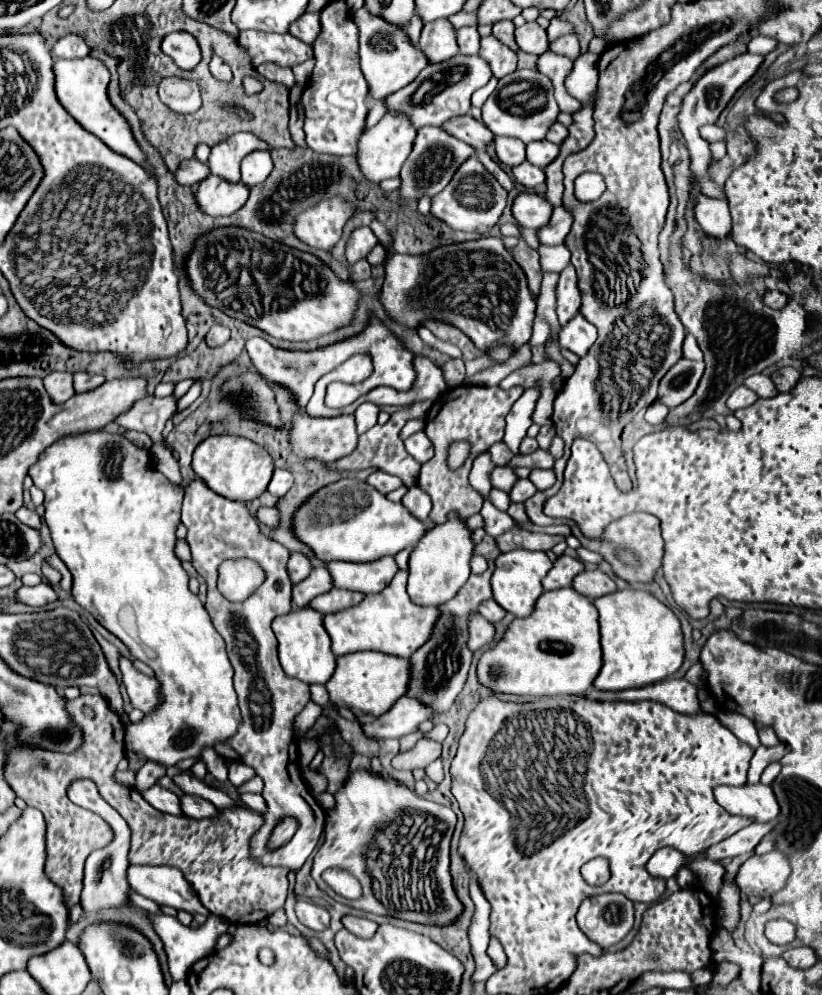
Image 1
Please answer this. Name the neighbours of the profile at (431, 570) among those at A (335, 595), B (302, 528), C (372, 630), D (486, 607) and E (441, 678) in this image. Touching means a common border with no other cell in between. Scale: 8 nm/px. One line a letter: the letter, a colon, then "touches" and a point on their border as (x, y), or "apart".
A: apart
B: touches (419, 540)
C: touches (411, 599)
D: apart
E: touches (457, 591)

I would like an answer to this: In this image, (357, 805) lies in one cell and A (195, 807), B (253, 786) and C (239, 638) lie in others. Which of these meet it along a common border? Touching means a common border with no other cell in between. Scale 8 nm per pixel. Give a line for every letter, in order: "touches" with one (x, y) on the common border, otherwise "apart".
A: apart
B: apart
C: touches (324, 823)

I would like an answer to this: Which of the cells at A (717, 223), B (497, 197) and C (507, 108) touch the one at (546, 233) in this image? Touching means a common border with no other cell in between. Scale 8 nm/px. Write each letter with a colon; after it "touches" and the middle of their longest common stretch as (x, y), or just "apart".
A: apart
B: apart
C: apart

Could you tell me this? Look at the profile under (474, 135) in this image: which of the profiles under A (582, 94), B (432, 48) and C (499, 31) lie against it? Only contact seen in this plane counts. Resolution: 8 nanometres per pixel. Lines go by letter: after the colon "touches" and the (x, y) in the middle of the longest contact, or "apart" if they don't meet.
A: apart
B: apart
C: apart

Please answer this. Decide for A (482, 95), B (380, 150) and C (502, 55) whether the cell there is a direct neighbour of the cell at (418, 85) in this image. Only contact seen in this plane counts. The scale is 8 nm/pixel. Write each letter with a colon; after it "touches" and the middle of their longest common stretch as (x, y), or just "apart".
A: touches (477, 90)
B: touches (407, 115)
C: touches (487, 63)

